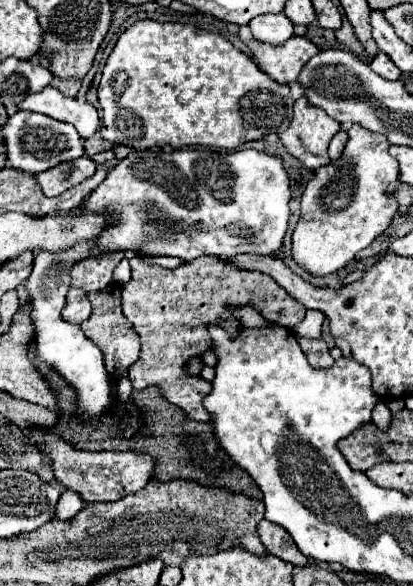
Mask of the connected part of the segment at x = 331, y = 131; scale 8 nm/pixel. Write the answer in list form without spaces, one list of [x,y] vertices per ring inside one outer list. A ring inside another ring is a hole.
[[[302,96],[302,98],[298,98],[296,104],[294,104],[294,118],[292,118],[288,130],[280,132],[280,140],[282,140],[282,144],[286,146],[286,150],[288,150],[292,156],[296,156],[308,170],[314,172],[316,168],[320,168],[320,166],[324,166],[324,164],[330,162],[330,158],[328,158],[328,142],[332,140],[332,136],[334,136],[338,130],[340,130],[340,124],[338,124],[334,118],[330,118],[330,116],[328,116],[324,110],[320,110],[318,106],[312,106],[312,104]]]

